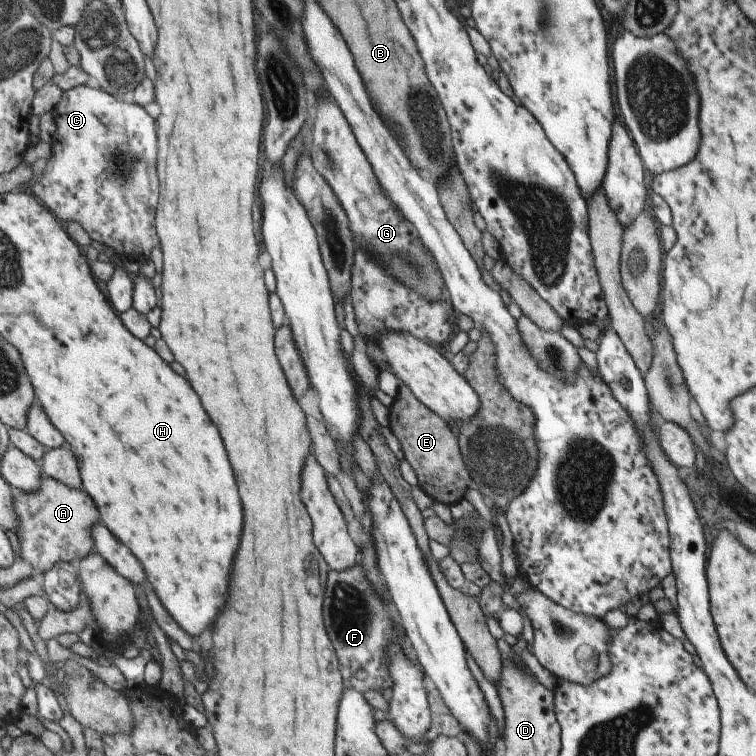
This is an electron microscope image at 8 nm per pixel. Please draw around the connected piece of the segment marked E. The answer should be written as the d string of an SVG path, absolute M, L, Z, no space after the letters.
M401 384L389 410L389 430L400 440L403 459L413 469L418 486L435 502L450 506L459 502L467 488L473 487L469 472L461 458L457 438L437 414L425 408L413 393Z

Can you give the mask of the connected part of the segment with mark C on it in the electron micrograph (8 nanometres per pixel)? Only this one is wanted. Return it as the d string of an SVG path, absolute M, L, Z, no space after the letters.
M77 85L70 89L62 91L59 102L55 104L54 110L55 134L51 136L51 152L50 157L46 160L45 170L41 176L33 178L30 182L31 192L35 195L38 202L41 202L51 214L64 225L71 221L77 222L87 236L93 242L99 242L102 245L111 248L117 256L124 260L143 261L149 258L149 252L157 246L157 236L153 230L153 214L155 214L155 204L157 204L157 174L155 174L155 122L147 116L147 112L143 108L139 108L138 104L129 104L123 102L118 95L112 95L101 88L91 88L86 85Z

